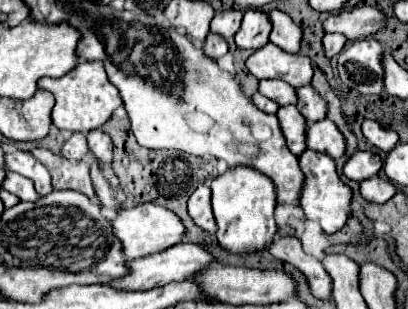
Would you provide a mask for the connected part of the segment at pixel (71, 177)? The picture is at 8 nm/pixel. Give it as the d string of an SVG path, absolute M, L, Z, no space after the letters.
M34 148L30 150L30 154L48 168L52 186L56 190L76 190L86 194L88 198L96 198L86 160L68 160L62 154L54 154L46 148Z

